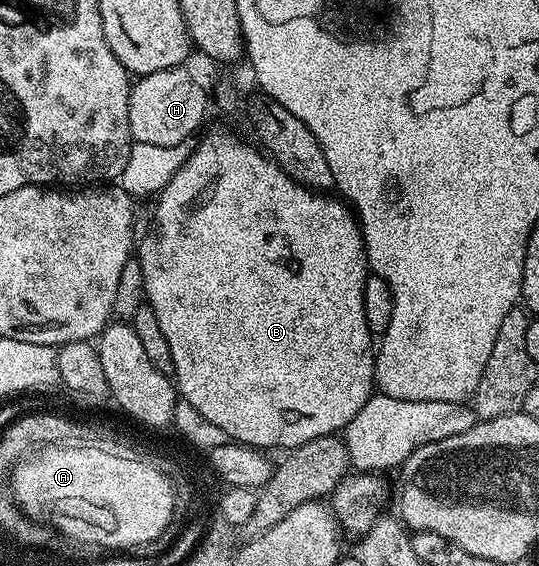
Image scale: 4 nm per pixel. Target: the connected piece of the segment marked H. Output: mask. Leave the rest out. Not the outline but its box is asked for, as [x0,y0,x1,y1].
[128,68,208,148]

